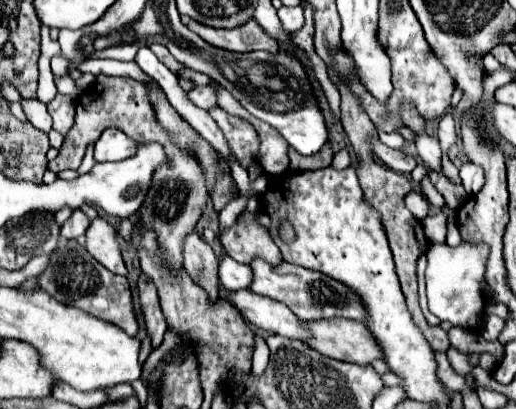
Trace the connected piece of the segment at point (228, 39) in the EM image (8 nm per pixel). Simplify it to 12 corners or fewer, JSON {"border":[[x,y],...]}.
{"border":[[181,16],[205,42],[231,52],[279,50],[255,20],[237,30],[203,26]]}

